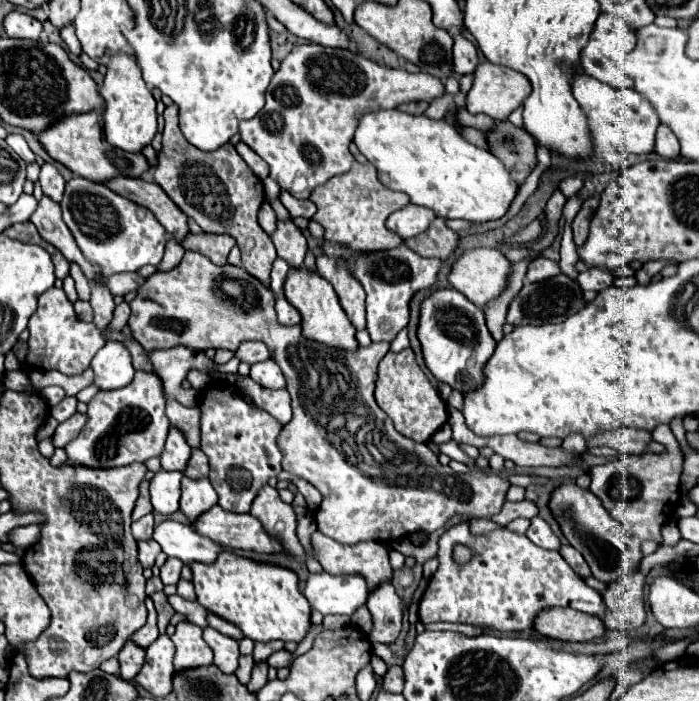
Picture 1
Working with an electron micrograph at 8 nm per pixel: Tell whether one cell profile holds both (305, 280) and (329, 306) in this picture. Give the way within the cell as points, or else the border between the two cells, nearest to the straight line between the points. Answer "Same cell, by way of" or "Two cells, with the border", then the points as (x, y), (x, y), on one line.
Same cell, by way of (306, 293), (324, 299)

